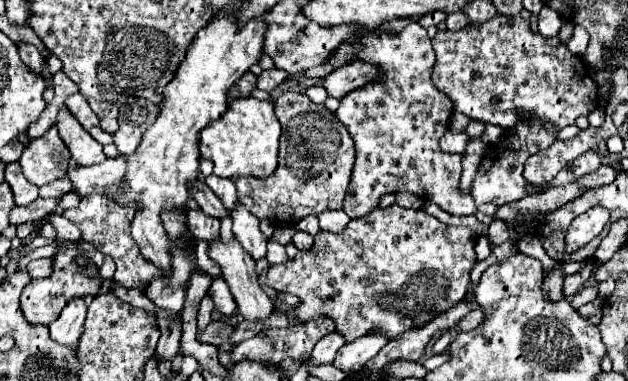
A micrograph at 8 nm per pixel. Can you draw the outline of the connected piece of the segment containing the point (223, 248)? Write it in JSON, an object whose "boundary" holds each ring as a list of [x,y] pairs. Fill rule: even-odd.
{"boundary":[[[220,239],[210,241],[208,255],[222,267],[222,275],[224,275],[226,283],[230,285],[230,291],[232,291],[236,303],[238,303],[238,313],[246,321],[252,321],[252,323],[262,321],[264,323],[276,311],[276,305],[260,287],[260,281],[258,281],[258,275],[256,275],[256,261],[242,249],[242,245],[238,241],[232,241],[232,243],[222,243]]]}

